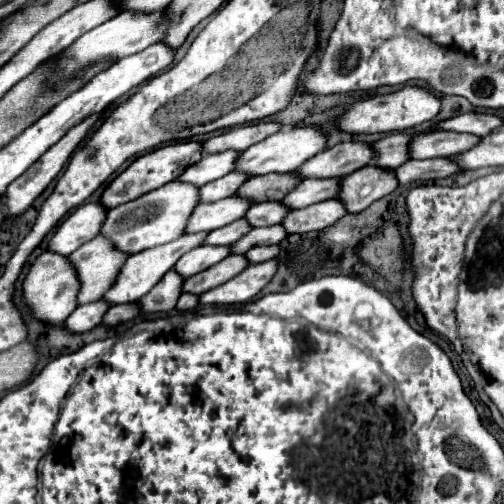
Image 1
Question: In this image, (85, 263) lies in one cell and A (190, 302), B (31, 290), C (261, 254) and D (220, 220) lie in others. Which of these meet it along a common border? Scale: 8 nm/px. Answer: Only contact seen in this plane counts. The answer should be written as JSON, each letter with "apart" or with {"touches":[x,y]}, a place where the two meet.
{"A":"apart","B":{"touches":[76,278]},"C":"apart","D":"apart"}

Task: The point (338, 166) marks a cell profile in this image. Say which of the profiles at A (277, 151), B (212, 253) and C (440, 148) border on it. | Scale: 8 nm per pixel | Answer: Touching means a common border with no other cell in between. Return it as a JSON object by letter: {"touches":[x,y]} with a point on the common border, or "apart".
{"A":{"touches":[309,158]},"B":"apart","C":"apart"}

